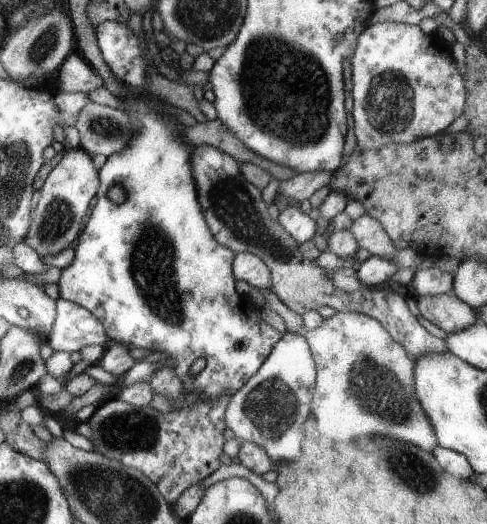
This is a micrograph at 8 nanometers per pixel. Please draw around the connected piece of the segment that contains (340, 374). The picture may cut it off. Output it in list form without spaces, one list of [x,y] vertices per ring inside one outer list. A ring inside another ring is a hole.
[[[336,312],[331,318],[325,319],[320,328],[305,330],[304,336],[310,345],[317,368],[311,413],[316,419],[318,432],[324,438],[330,436],[334,440],[348,442],[384,434],[396,440],[412,442],[425,451],[431,452],[438,446],[432,425],[415,395],[414,358],[388,334],[380,322],[360,313]]]

